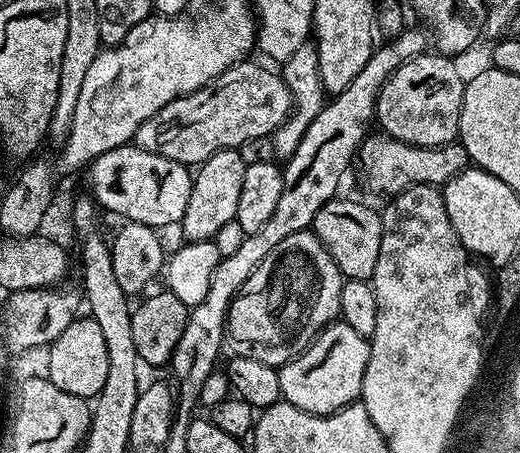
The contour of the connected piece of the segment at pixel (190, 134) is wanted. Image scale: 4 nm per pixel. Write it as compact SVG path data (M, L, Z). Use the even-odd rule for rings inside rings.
M252 62L236 63L218 77L214 77L214 81L202 85L202 89L162 105L162 109L158 109L154 117L142 121L142 125L136 131L136 146L185 165L199 165L214 153L240 149L243 148L243 143L252 143L263 135L271 136L292 114L291 91L275 70L267 71L266 68Z

